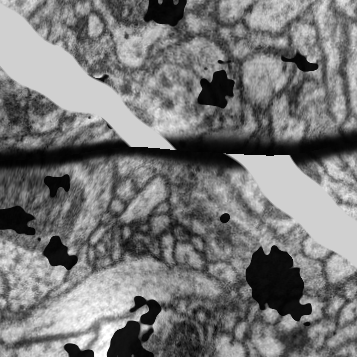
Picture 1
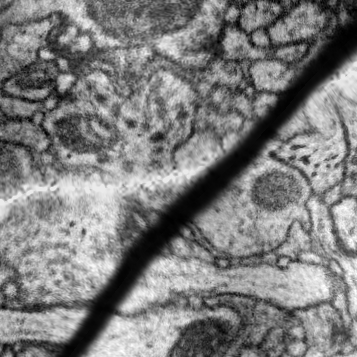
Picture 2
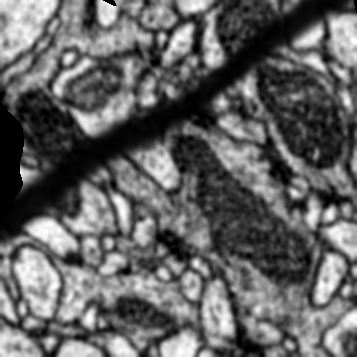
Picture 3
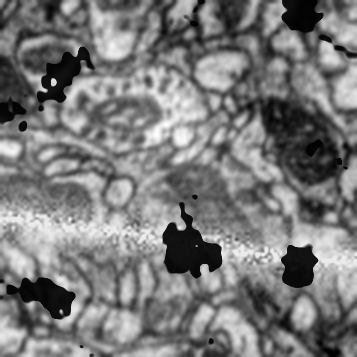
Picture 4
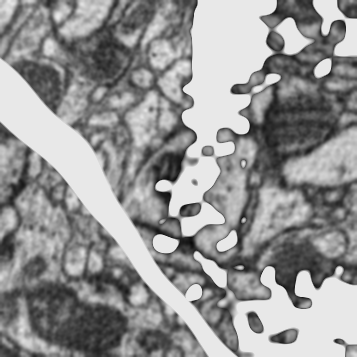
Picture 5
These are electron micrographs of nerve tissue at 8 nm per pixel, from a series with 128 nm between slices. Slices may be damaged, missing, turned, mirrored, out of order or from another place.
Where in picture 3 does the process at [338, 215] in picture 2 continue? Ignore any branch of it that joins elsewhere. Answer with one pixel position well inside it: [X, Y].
[334, 266]

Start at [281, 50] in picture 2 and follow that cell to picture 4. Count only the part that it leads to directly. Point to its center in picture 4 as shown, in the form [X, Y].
[286, 41]

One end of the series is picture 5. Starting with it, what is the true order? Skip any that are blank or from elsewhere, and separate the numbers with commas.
5, 3, 4, 1, 2

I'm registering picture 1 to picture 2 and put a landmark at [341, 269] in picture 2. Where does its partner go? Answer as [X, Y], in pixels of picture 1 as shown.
[337, 276]

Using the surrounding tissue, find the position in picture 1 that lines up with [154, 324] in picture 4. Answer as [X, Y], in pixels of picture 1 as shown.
[129, 291]

